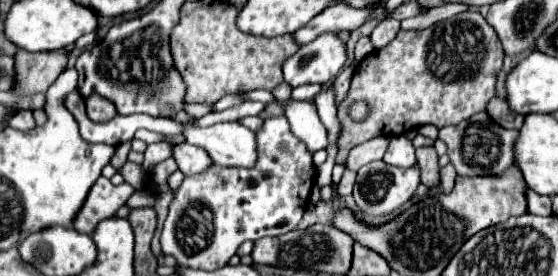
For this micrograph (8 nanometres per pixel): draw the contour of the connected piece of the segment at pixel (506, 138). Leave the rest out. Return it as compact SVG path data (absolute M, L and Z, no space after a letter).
M478 112L460 124L442 128L438 138L446 142L450 164L456 168L458 176L486 176L486 174L500 176L504 174L504 170L512 166L516 134L518 130L504 130L502 126L496 126L496 122L488 118L488 112Z

